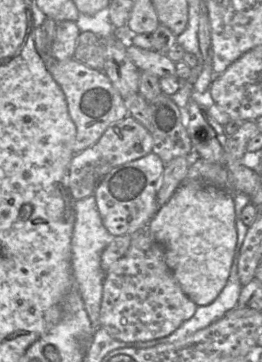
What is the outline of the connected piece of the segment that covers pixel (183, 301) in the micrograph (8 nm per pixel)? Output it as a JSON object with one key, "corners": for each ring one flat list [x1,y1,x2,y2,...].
{"corners":[[148,227,125,235,133,235,130,247,104,276,99,328,104,328,111,337,122,342,144,342,168,337,193,316,197,305,174,278,166,264,163,247,150,234]]}

